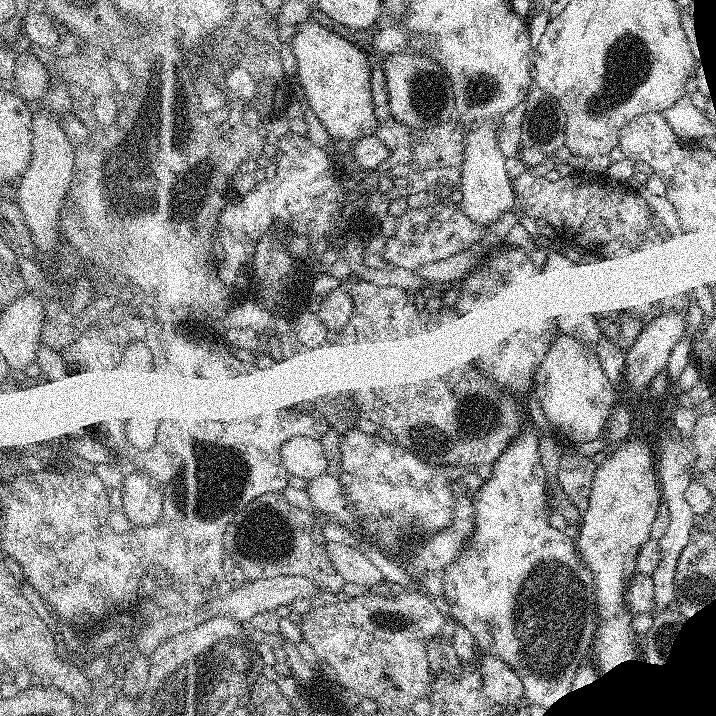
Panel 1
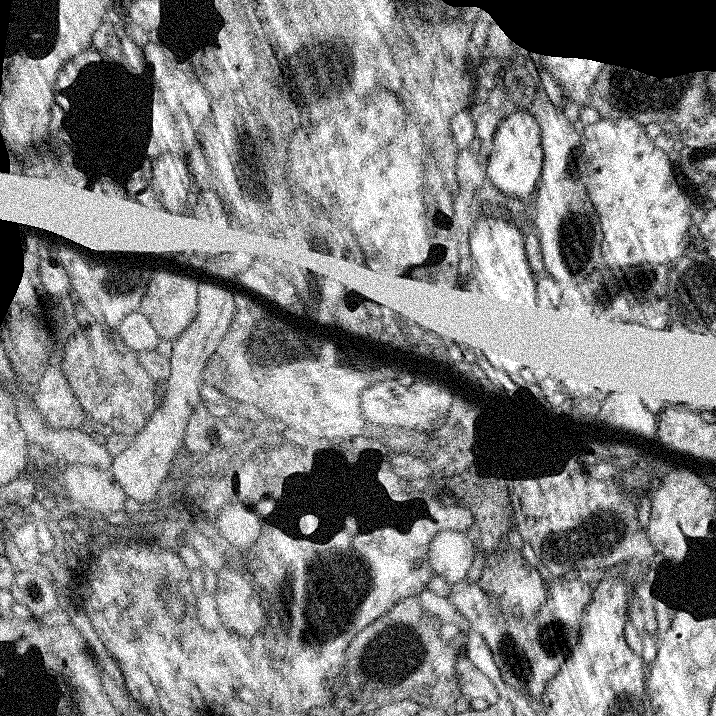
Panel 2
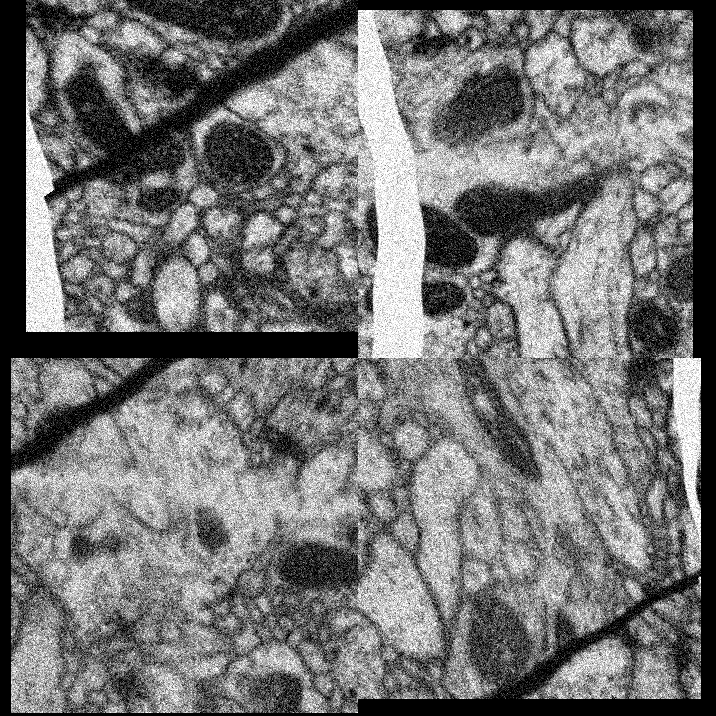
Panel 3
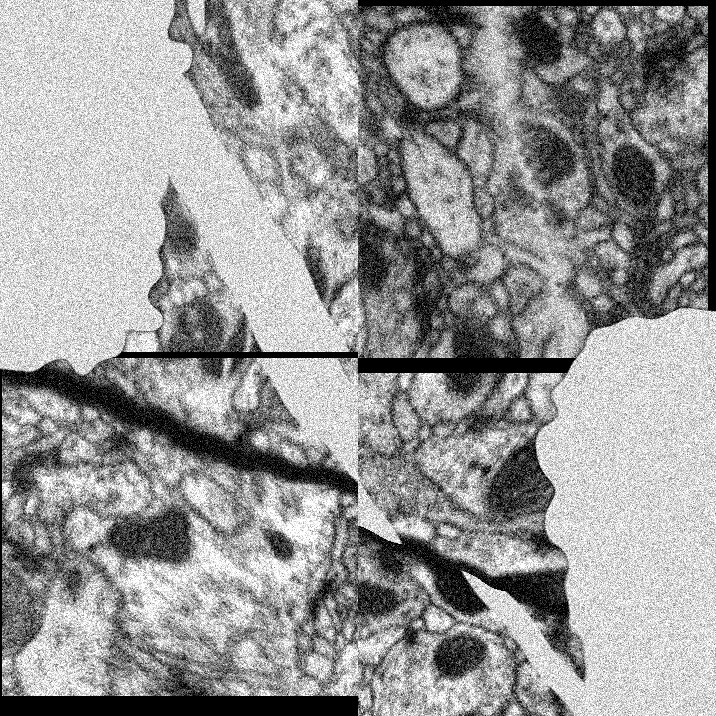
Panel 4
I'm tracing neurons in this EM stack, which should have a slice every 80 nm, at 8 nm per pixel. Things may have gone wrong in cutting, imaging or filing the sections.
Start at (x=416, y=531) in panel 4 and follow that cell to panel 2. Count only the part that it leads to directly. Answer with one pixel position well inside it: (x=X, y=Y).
(x=453, y=555)

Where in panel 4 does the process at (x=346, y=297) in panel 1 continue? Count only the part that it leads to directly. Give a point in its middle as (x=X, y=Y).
(x=450, y=383)

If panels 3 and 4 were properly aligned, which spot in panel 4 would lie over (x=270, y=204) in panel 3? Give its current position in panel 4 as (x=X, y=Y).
(x=660, y=240)

